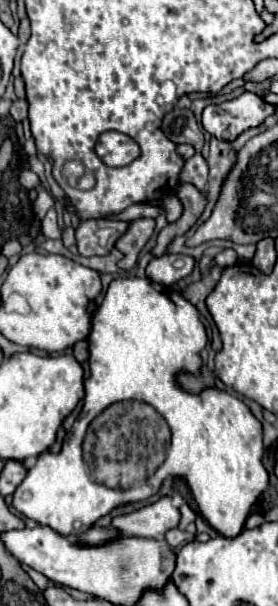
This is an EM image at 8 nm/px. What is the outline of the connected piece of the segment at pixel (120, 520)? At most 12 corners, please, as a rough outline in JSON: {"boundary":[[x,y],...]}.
{"boundary":[[170,497],[112,519],[126,537],[160,537],[180,511]]}

